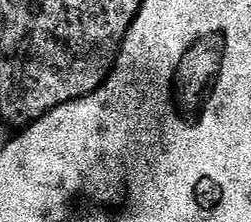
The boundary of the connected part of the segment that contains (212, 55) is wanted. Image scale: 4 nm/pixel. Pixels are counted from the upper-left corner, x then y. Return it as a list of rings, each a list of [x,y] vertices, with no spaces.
[[[221,28],[197,36],[197,41],[189,44],[187,51],[181,52],[181,60],[173,64],[171,81],[165,83],[165,100],[169,100],[169,112],[177,116],[177,124],[197,128],[197,124],[205,120],[205,112],[209,112],[209,104],[213,104],[213,96],[217,96],[217,84],[221,84],[221,76],[227,75],[228,60],[229,36],[225,36]]]

